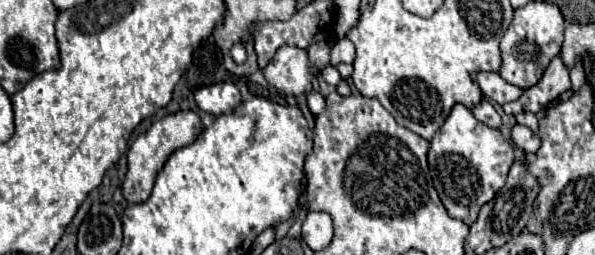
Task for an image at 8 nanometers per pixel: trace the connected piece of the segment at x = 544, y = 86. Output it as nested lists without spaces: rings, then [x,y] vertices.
[[[556,56],[550,66],[546,68],[544,76],[540,78],[540,82],[532,88],[526,88],[524,94],[516,100],[516,102],[508,102],[506,108],[512,114],[520,114],[520,112],[534,112],[538,114],[540,110],[548,108],[550,104],[556,102],[556,98],[570,90],[570,76],[568,76],[568,68],[564,66],[562,58]]]

